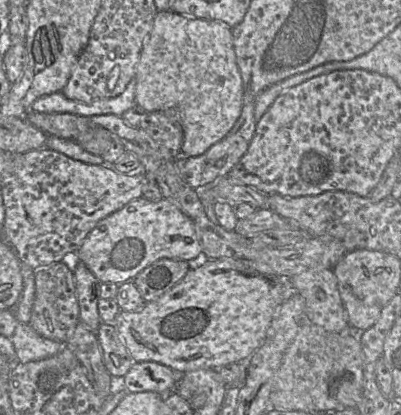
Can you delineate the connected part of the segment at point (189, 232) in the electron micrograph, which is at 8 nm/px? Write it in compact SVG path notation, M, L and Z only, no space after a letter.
M136 198L121 209L100 220L86 236L76 251L78 261L83 262L101 283L121 284L133 280L144 268L161 258L192 260L202 251L198 233L193 221L174 204L163 198L152 201Z

